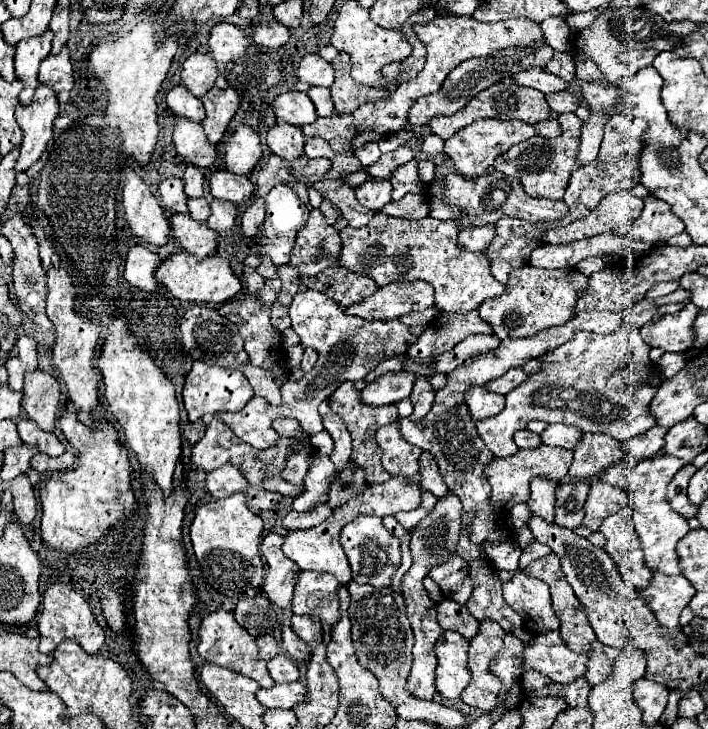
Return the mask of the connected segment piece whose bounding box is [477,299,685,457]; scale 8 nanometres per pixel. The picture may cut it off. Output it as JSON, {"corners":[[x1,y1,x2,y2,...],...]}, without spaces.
{"corners":[[643,299,623,313,623,323,615,333,599,335,591,331,579,331,571,341,551,351,555,353,557,361,545,361,541,371,529,375,527,381,509,391,505,395,505,409,499,415,477,421,477,431,491,449,493,457,513,455,517,451,517,445,513,443,515,431,525,429,533,419,575,425,585,433,595,431,611,435,621,443,655,427,655,417,649,409,655,387,645,387,643,383,643,387,629,389,623,385,623,379,631,371,647,371,647,367,653,367,649,359,649,345,643,343,639,329,651,321,653,313,675,313,683,307,685,303,657,307]]}

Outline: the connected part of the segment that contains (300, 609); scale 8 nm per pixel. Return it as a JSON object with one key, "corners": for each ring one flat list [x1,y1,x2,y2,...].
{"corners":[[303,571,295,585,291,611,295,615,317,615,327,623,339,619,337,605,339,581,331,573]]}

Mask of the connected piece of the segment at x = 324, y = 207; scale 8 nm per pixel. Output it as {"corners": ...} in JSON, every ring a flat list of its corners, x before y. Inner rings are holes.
{"corners":[[326,199,322,201,319,209,325,215,327,223,329,223,329,225,335,225,338,219,341,217,341,212,339,209]]}

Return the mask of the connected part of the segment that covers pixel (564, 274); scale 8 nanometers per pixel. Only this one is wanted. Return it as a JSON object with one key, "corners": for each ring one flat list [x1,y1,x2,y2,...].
{"corners":[[523,265,511,271,507,291,501,297,493,297,479,305,479,315,489,323,499,339,507,337,533,337,539,331,563,325,575,315,575,301,587,289,587,277,575,269,539,269]]}

